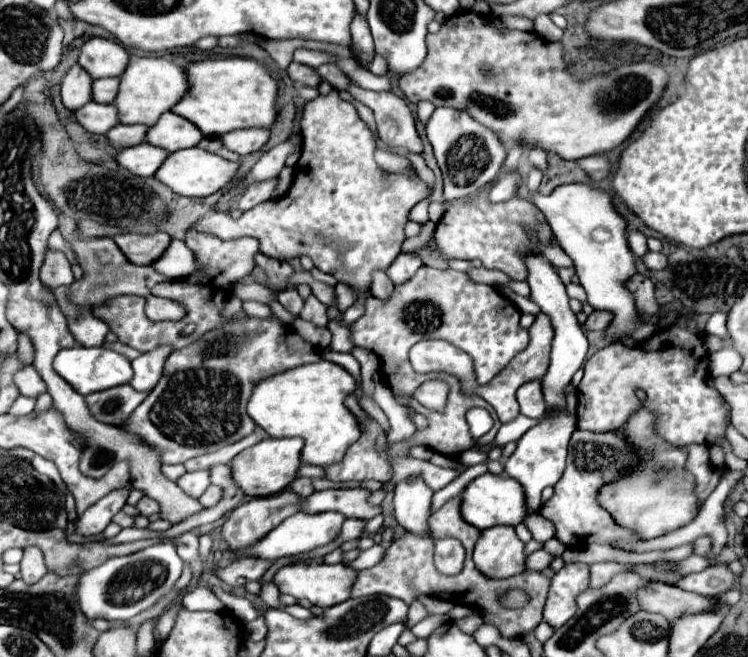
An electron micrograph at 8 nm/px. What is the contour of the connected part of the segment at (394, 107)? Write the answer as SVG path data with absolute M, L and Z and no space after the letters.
M353 81L349 85L349 93L355 101L373 109L377 135L383 143L391 147L407 147L411 153L423 153L423 141L415 129L415 119L411 107L405 99L397 97L389 91L369 91L357 87Z

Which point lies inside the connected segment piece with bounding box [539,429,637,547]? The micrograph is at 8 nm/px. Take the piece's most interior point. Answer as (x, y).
(594, 459)

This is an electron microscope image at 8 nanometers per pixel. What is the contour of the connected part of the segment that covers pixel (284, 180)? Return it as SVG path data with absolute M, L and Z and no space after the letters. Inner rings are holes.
M285 167L285 169L281 171L281 175L279 175L279 185L277 185L275 193L273 193L273 199L283 197L283 195L289 191L291 183L293 183L293 167Z

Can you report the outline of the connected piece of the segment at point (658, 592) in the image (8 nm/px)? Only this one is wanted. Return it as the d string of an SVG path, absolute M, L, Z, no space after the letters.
M657 583L649 585L647 589L637 593L641 607L651 613L661 613L669 621L675 621L677 617L695 615L701 611L713 611L719 605L717 597L705 597L699 593L681 591L679 587Z

